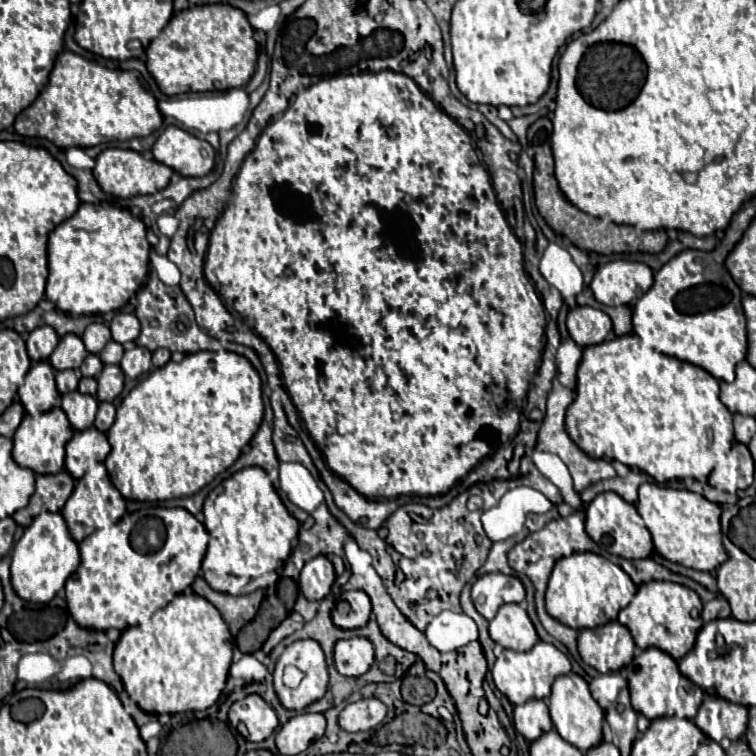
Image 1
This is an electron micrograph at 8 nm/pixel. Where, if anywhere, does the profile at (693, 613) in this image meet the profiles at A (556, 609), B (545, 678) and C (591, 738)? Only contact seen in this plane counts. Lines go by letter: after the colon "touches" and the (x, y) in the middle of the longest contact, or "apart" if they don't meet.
A: touches (628, 603)
B: apart
C: apart

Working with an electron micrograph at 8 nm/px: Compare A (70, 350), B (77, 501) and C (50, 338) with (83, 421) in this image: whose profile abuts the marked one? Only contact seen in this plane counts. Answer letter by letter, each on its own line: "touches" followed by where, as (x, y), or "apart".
A: apart
B: apart
C: apart

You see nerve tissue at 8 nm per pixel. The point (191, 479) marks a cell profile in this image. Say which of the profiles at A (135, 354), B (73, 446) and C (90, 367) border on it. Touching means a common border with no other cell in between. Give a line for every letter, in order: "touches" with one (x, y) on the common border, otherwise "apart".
A: touches (146, 373)
B: touches (110, 446)
C: apart

